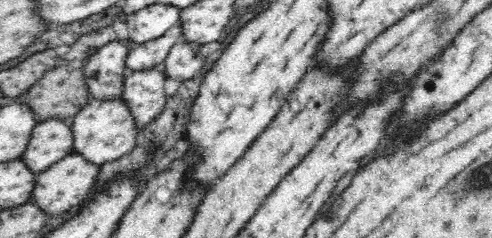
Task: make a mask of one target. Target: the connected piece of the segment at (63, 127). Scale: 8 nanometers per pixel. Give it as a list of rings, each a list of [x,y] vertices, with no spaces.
[[[49,119],[38,123],[19,160],[25,162],[29,172],[37,175],[72,153],[73,135],[69,122]]]

